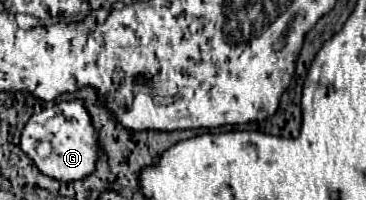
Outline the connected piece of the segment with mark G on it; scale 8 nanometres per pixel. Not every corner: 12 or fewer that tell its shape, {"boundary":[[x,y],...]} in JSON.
{"boundary":[[81,99],[35,113],[21,149],[41,173],[85,179],[101,153]]}

